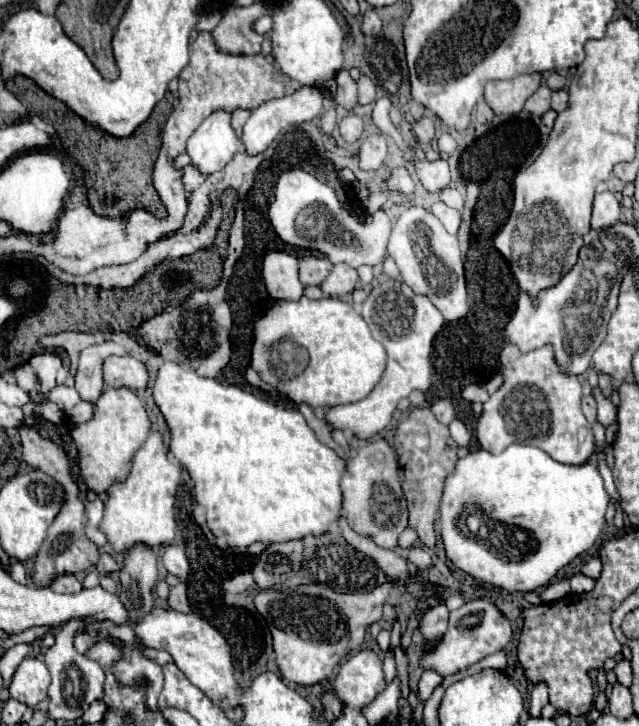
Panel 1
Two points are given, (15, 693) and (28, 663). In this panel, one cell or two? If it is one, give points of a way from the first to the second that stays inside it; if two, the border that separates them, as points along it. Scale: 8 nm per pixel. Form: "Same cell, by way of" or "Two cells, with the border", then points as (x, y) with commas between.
Same cell, by way of (21, 678)

